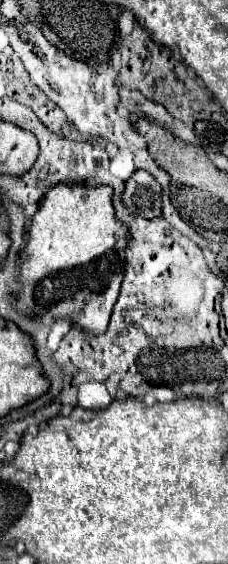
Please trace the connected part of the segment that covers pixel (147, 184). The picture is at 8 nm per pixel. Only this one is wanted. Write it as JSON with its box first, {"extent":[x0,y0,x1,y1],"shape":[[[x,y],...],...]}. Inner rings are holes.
{"extent":[123,170,161,220],"shape":[[[139,170],[125,182],[123,204],[133,216],[153,220],[161,216],[161,186],[151,174]]]}

